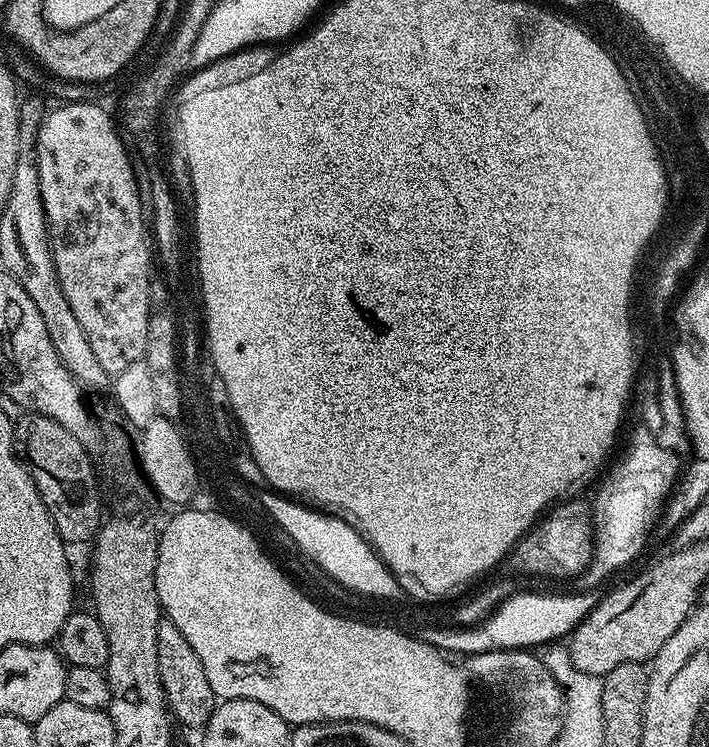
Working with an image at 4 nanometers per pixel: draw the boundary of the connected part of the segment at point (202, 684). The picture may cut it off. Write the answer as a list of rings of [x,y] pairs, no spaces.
[[[167,618],[161,619],[158,626],[158,674],[175,723],[196,730],[203,729],[210,714],[214,714],[218,698],[214,690],[210,690],[210,681],[206,678],[206,670],[202,670],[198,654],[191,648],[190,642],[182,638],[182,630],[178,630],[178,626]]]

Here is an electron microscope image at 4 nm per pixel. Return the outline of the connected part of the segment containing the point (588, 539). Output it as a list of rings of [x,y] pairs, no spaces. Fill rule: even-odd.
[[[567,500],[557,503],[535,527],[525,532],[524,539],[512,549],[510,561],[512,560],[513,573],[527,574],[535,578],[541,578],[541,576],[579,577],[588,567],[588,563],[592,560],[594,543],[592,510],[587,503],[583,504],[580,500]]]

